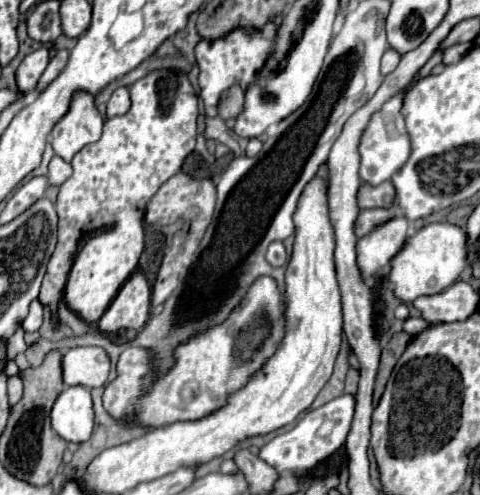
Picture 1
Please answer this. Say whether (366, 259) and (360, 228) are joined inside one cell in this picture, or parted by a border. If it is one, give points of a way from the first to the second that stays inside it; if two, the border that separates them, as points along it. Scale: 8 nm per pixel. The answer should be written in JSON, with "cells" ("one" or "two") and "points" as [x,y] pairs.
{"cells":"two","points":[[358,239],[374,231],[381,224],[386,224],[389,220],[395,219],[398,213]]}

